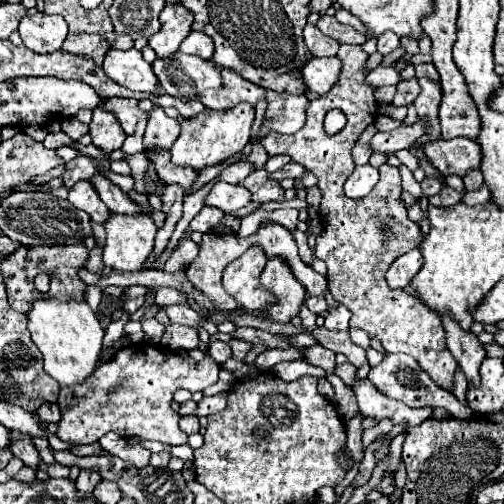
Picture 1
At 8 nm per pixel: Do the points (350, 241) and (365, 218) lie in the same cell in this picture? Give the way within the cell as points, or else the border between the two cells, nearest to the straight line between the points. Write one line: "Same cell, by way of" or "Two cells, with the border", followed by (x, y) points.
Same cell, by way of (354, 229)

